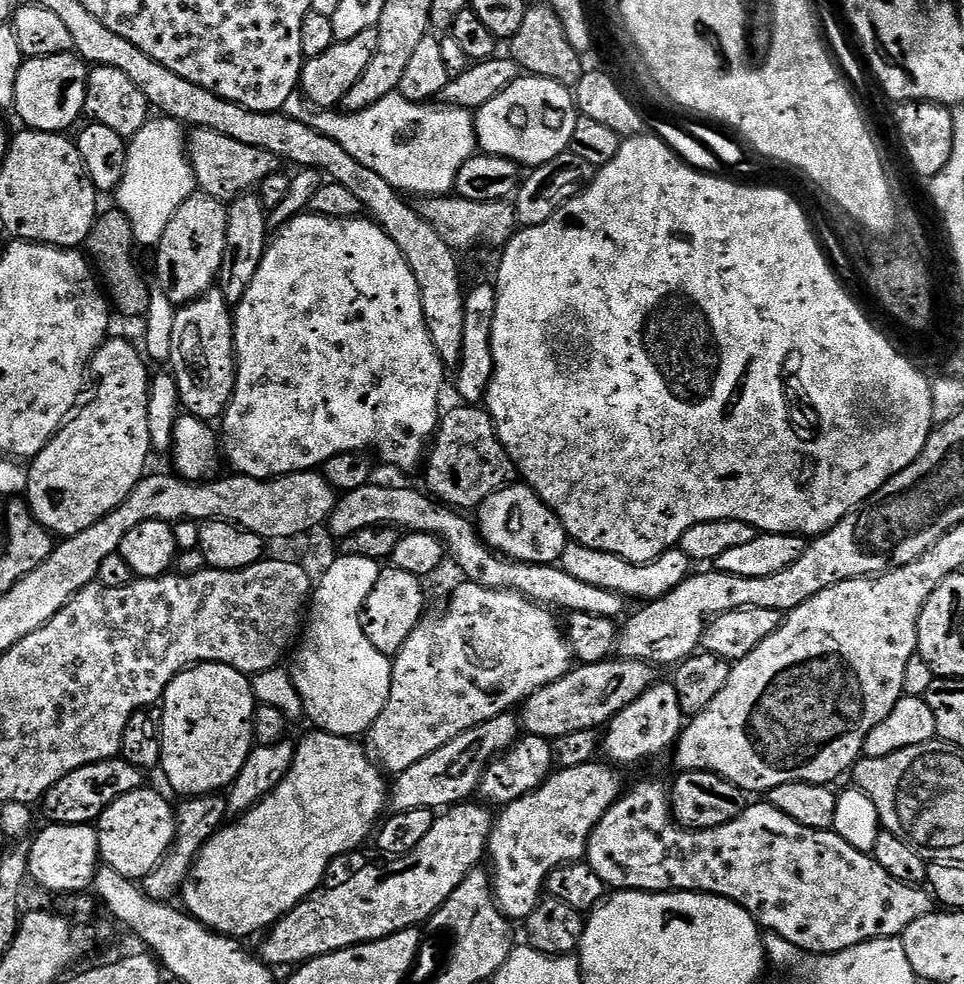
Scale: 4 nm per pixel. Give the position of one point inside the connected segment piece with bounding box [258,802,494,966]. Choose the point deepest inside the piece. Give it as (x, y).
(384, 894)

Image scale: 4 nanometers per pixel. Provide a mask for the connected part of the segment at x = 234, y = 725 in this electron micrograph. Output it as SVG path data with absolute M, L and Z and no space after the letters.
M197 664L178 673L164 691L162 701L162 758L160 768L168 784L184 798L210 796L232 787L254 747L252 717L258 707L251 679L225 664Z

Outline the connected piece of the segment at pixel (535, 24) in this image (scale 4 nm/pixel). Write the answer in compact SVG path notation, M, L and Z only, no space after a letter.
M545 3L529 7L526 18L522 18L522 26L518 26L518 34L514 34L506 44L507 55L529 76L550 78L554 82L575 89L576 84L586 71L581 53L570 46L570 38L566 38L566 30L562 30L562 22L558 14Z

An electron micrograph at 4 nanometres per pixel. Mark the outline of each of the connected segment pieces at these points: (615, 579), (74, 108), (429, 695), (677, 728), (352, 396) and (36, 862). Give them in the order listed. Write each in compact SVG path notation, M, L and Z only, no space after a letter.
M569 542L564 547L558 564L566 570L566 574L578 578L578 582L587 582L588 585L598 586L601 590L610 590L629 601L640 600L636 602L651 602L662 598L670 594L670 590L677 588L690 575L689 558L685 552L680 551L679 547L671 548L651 564L635 564L609 552L594 550L585 544Z
M51 56L50 58L25 59L18 74L16 104L20 116L33 132L67 133L68 127L79 116L85 115L86 86L90 68L79 56Z
M460 582L460 585L452 592L452 597L448 600L448 605L444 608L444 613L437 618L433 624L421 622L418 627L406 638L402 650L398 650L392 660L392 685L390 686L390 698L378 714L376 721L366 733L366 744L370 749L371 755L378 761L381 769L388 774L399 774L410 770L414 762L422 762L426 754L434 754L446 742L458 738L460 732L470 730L482 722L490 722L490 718L501 716L502 713L515 709L521 702L535 694L539 688L545 688L550 682L562 678L573 667L574 657L572 649L568 647L566 632L563 627L556 625L556 620L551 611L542 604L535 604L533 600L528 600L517 592L507 592L506 590L486 590L486 586L478 586L467 582Z
M657 682L652 685L642 698L630 702L626 710L622 710L608 721L602 736L602 752L613 765L636 764L639 760L648 760L651 756L660 756L663 752L671 753L684 730L686 717L678 702L678 690L675 683Z
M305 214L293 216L277 232L280 233L277 236L275 233L274 239L264 252L258 274L254 274L254 282L250 282L246 294L234 308L236 385L228 409L222 417L222 452L227 463L229 460L236 467L233 469L241 476L274 480L277 476L288 476L292 472L319 469L330 458L343 452L360 454L371 450L377 457L380 455L386 463L393 464L396 468L419 469L425 463L436 429L440 427L440 391L444 388L446 369L438 358L438 350L434 350L430 330L426 330L420 287L418 282L414 282L414 274L406 258L400 253L398 246L394 246L391 238L380 229L379 224L368 218L332 220L329 216Z
M48 824L31 837L28 849L28 875L31 883L48 892L84 894L95 885L96 869L101 863L96 828L90 824L66 826Z

